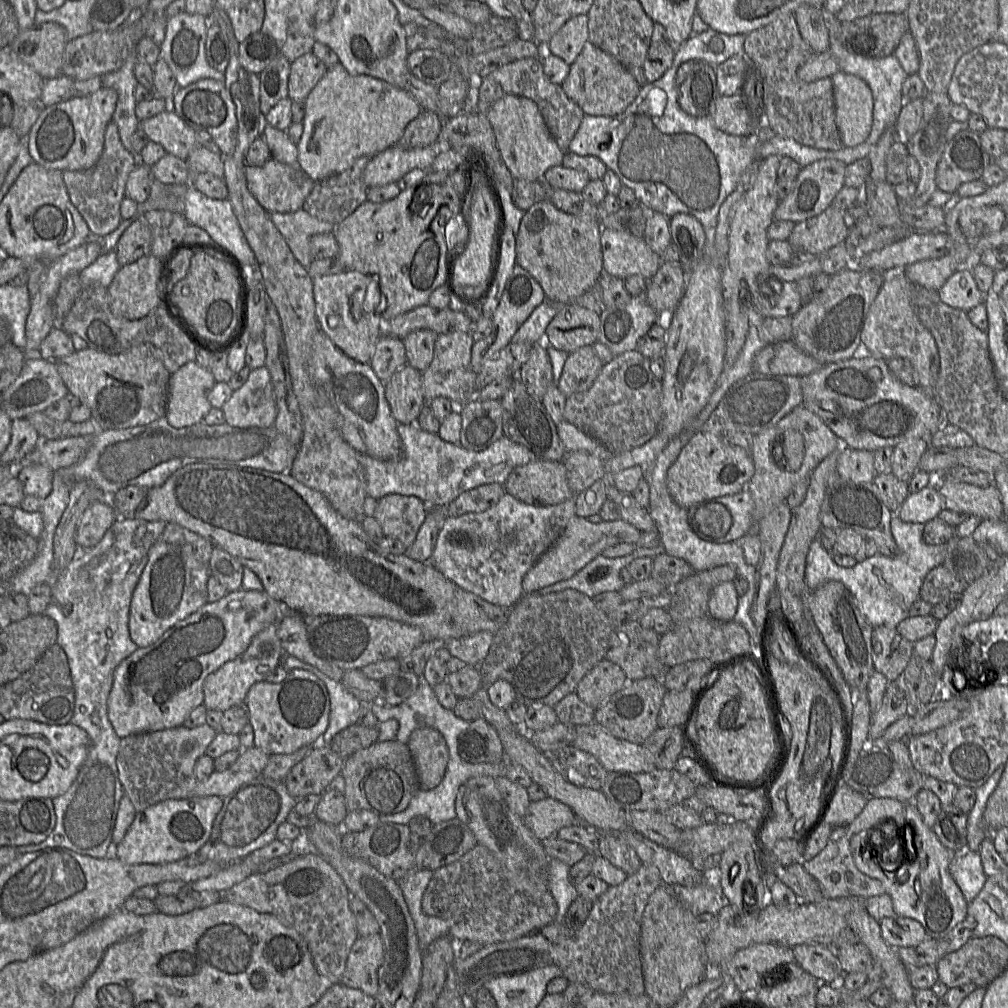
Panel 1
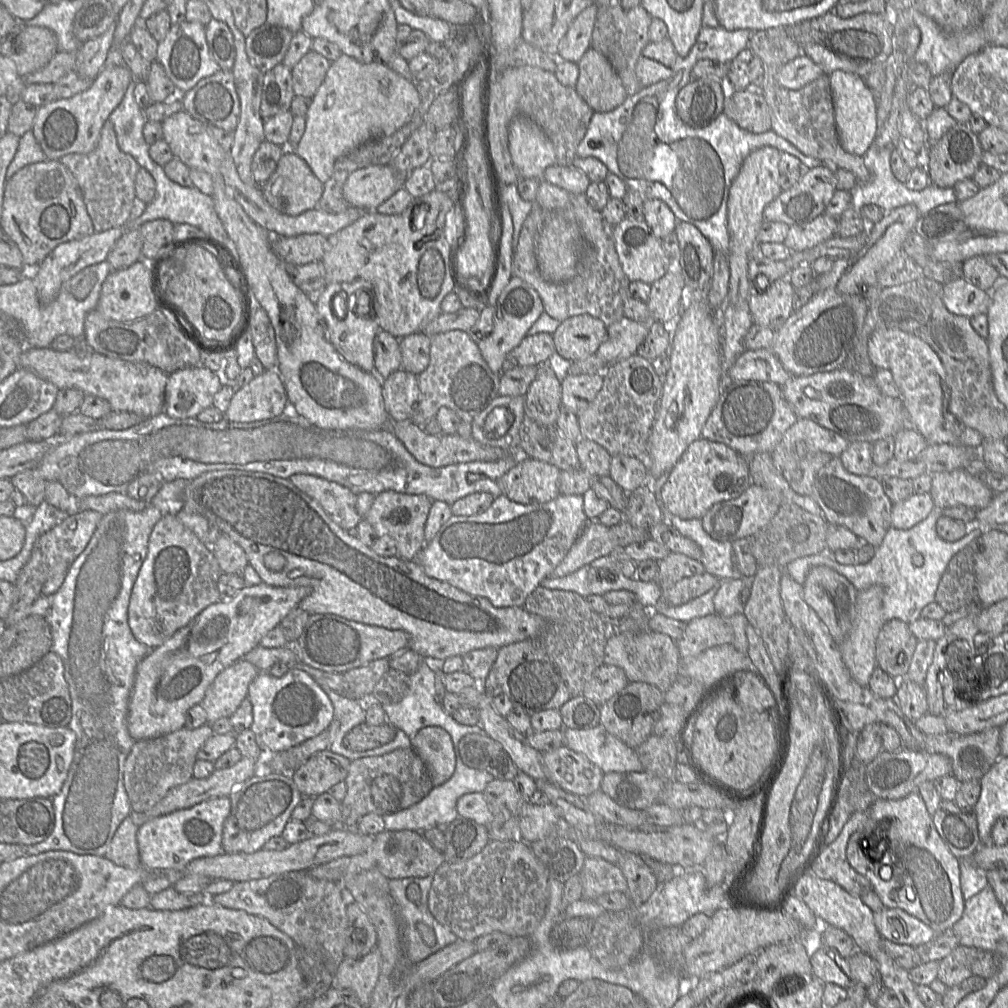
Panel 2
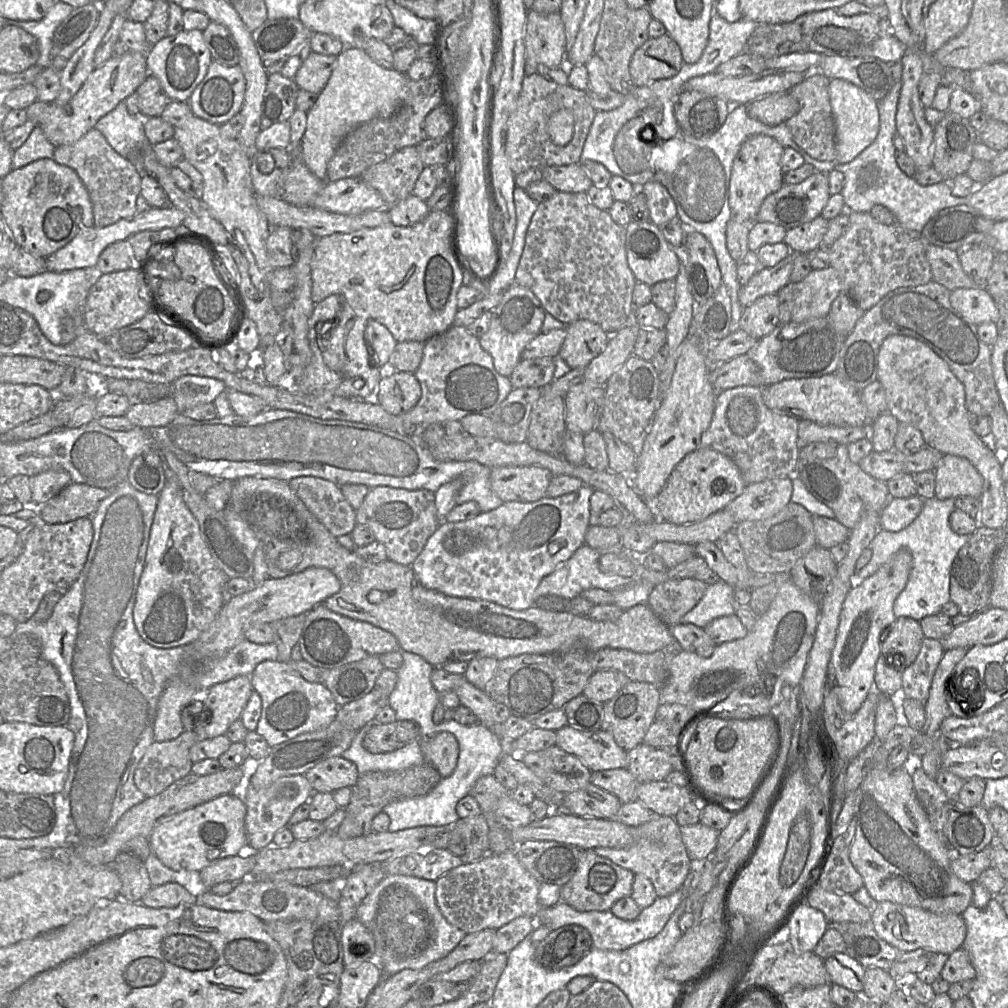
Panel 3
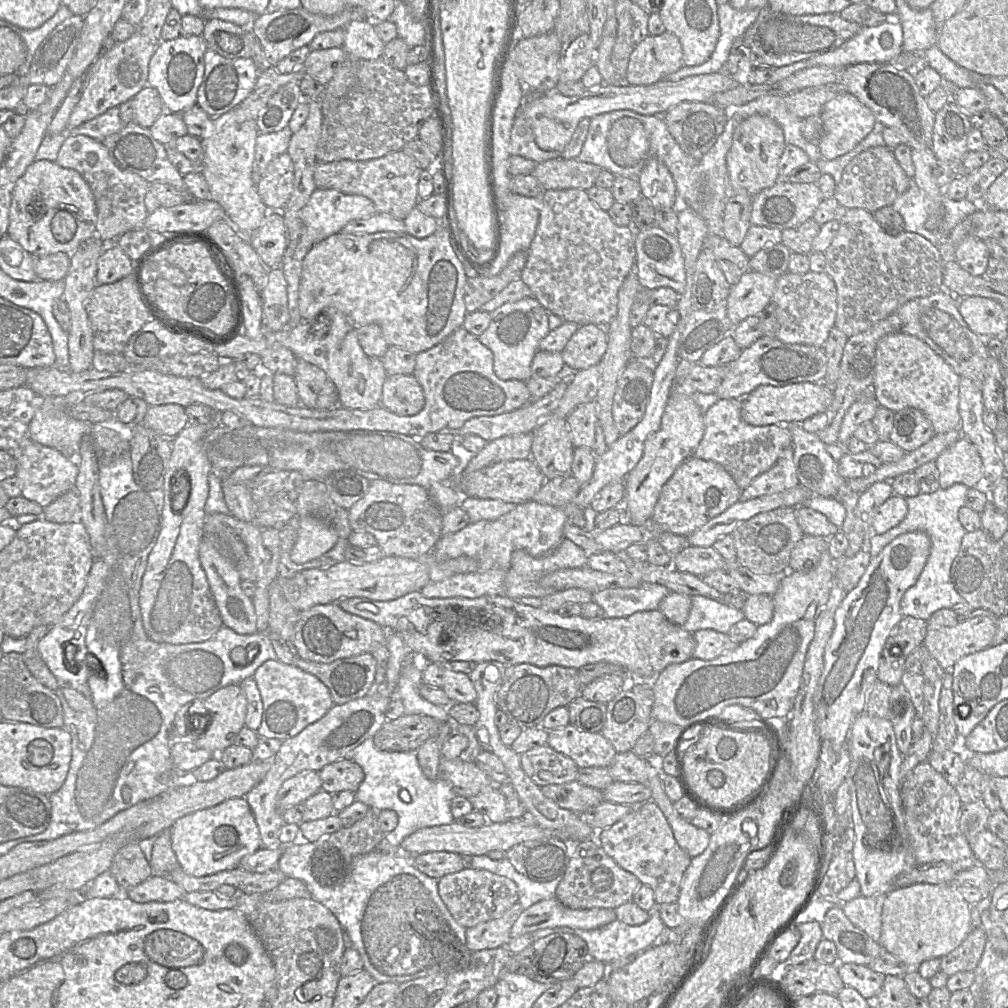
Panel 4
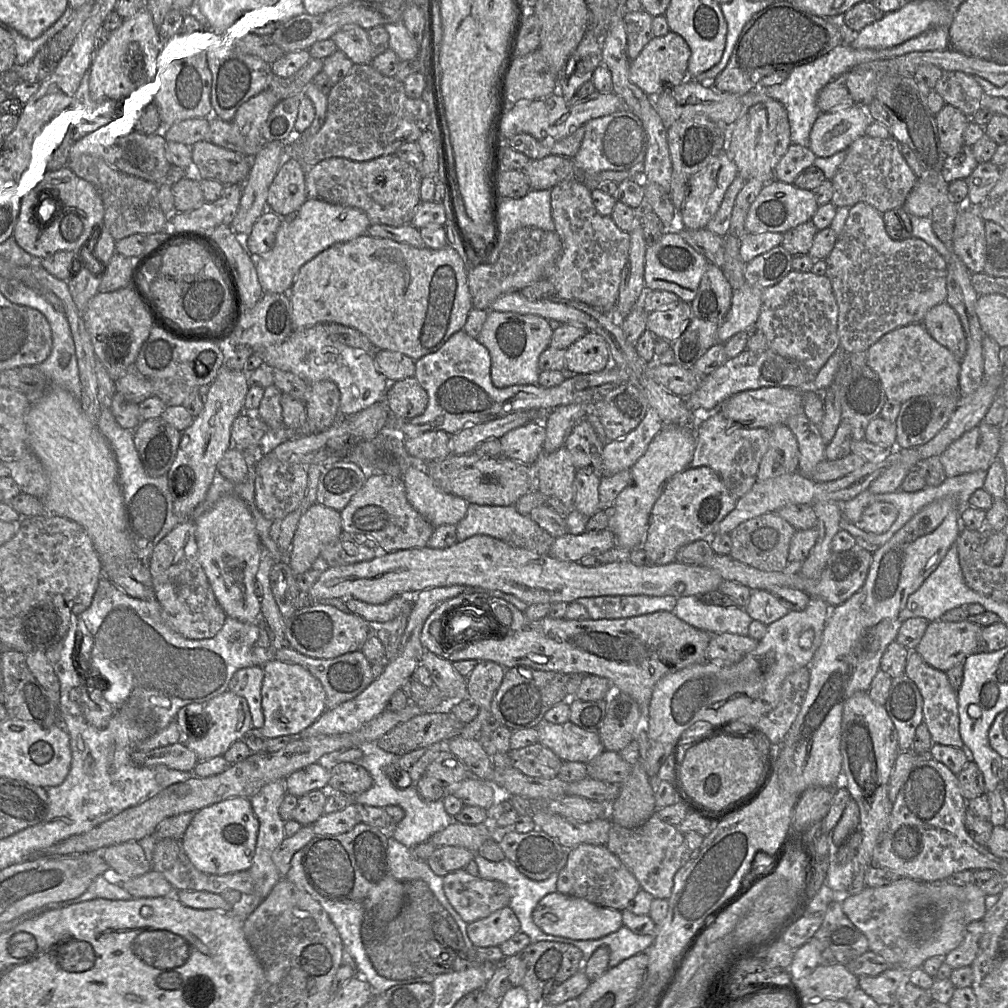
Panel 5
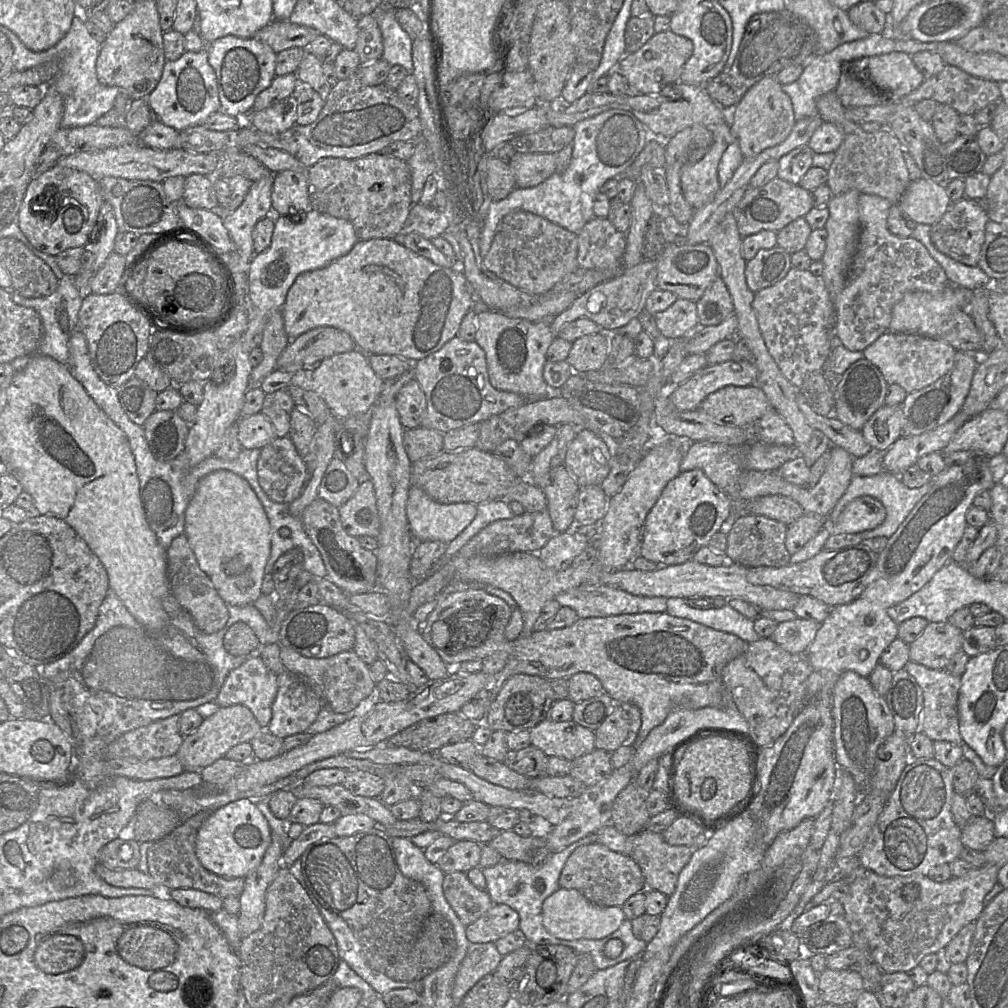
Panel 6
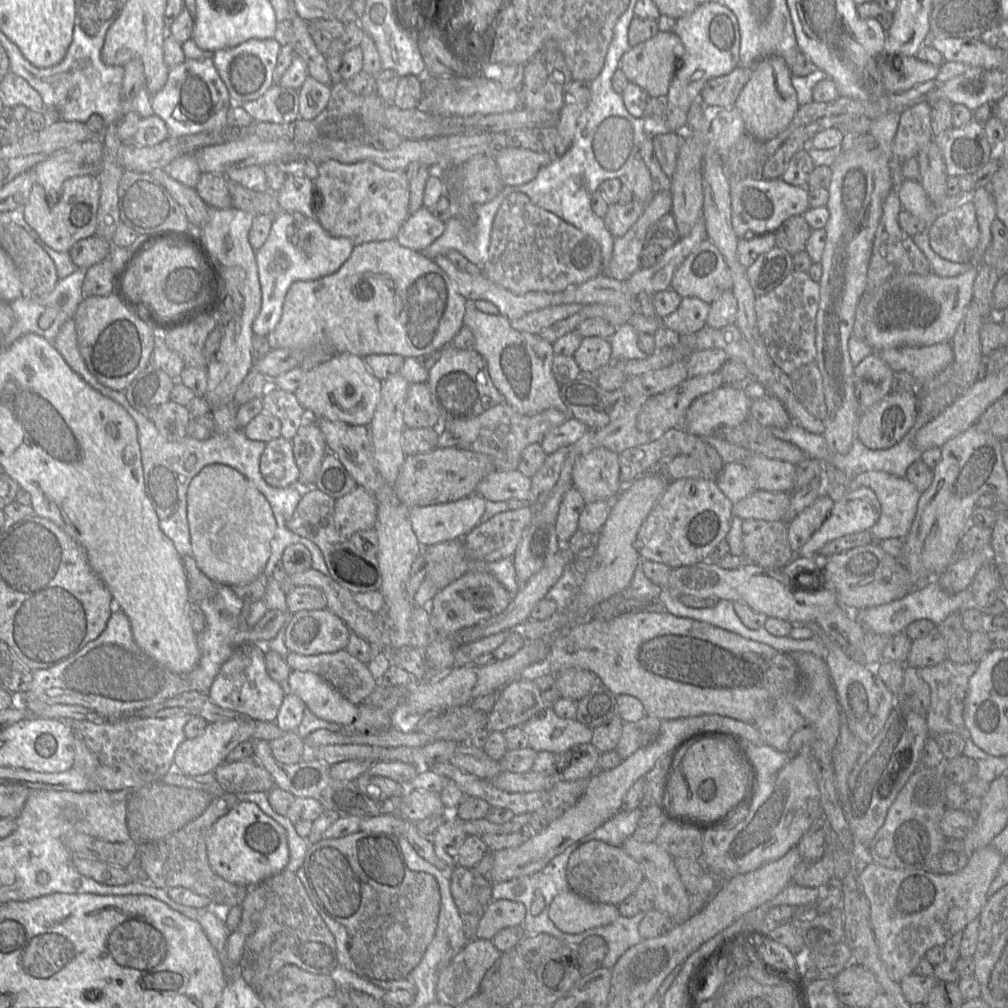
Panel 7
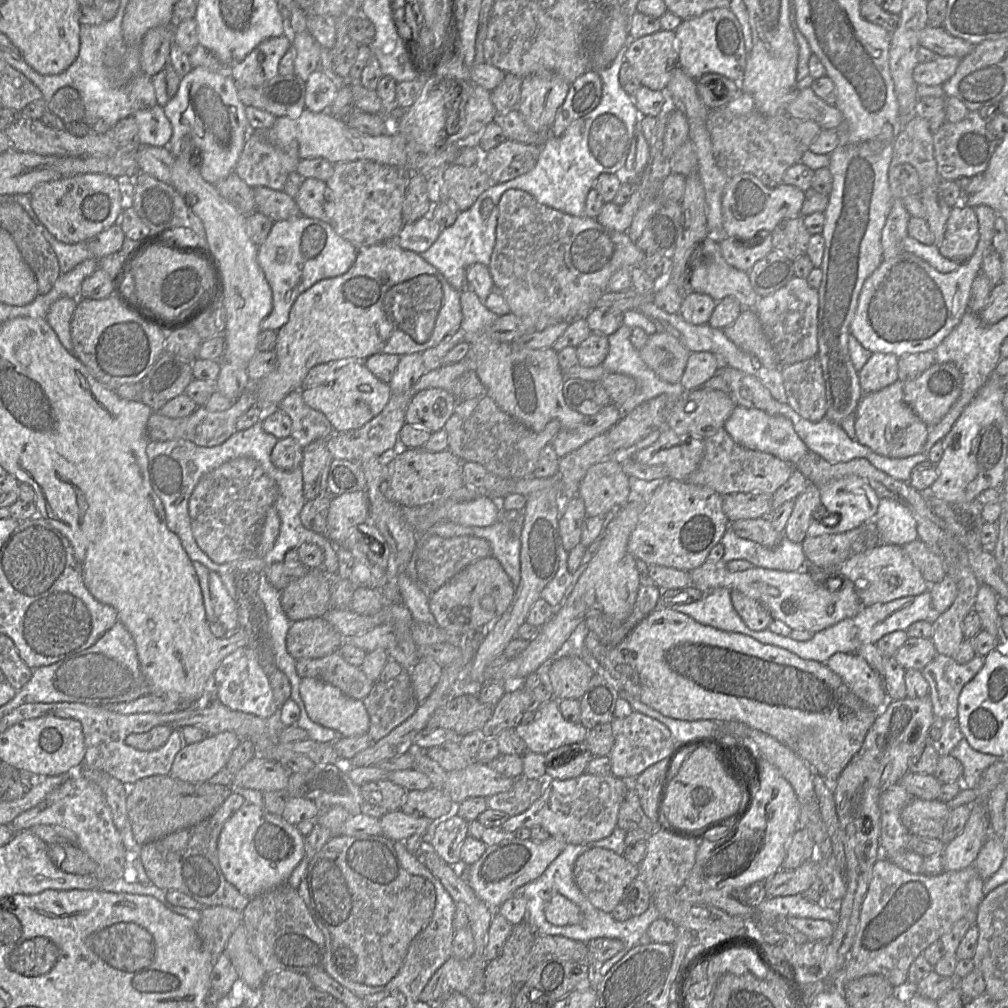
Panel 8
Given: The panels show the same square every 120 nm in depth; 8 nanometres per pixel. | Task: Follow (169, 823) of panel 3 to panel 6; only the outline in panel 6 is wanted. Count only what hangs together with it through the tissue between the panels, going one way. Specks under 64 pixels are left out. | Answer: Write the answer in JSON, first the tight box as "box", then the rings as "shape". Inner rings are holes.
{"box":[195,799,271,878],"shape":[[[240,799],[210,813],[198,830],[195,853],[202,866],[210,872],[222,877],[245,878],[261,863],[271,839],[269,823],[256,803]]]}

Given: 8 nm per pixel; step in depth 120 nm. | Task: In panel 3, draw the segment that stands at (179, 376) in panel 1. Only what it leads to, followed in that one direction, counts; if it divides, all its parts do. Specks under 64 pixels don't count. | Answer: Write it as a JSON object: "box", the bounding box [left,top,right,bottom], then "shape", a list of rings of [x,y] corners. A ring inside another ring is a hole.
{"box":[170,375,227,413],"shape":[[[195,375],[182,376],[170,385],[171,397],[180,413],[199,404],[213,403],[218,395],[227,391],[221,380]]]}

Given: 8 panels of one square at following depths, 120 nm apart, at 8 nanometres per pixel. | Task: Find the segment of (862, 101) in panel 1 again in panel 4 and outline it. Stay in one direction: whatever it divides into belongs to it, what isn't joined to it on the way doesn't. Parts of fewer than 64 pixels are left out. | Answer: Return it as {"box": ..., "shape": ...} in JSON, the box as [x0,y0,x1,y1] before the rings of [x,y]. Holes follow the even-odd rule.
{"box":[818,91,876,160],"shape":[[[848,91],[829,100],[821,111],[823,135],[818,149],[826,160],[833,160],[854,149],[874,128],[876,119],[871,110]]]}

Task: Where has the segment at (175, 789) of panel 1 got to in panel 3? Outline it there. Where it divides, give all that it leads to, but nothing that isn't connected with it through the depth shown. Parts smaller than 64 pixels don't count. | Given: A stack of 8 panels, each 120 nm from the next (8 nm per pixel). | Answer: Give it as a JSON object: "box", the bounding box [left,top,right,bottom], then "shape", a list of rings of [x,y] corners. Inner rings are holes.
{"box":[134,730,196,798],"shape":[[[187,730],[173,740],[154,741],[134,771],[135,786],[149,798],[190,774],[193,763],[189,751],[196,742],[196,732]]]}

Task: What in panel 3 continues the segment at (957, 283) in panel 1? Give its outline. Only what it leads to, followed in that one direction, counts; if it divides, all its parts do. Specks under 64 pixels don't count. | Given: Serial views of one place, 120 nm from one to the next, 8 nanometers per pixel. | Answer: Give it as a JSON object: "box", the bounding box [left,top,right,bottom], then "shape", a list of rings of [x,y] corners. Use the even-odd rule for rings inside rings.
{"box":[950,287,999,325],"shape":[[[985,287],[958,288],[950,292],[951,306],[974,325],[997,323],[999,310]]]}

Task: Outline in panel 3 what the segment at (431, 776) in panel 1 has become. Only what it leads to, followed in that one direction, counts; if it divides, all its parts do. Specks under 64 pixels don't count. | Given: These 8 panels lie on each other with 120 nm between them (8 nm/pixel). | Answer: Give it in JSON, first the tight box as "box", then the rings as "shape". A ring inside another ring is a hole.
{"box":[420,732,459,777],"shape":[[[439,732],[430,739],[421,741],[420,745],[425,761],[430,763],[441,777],[452,774],[459,757],[459,744],[452,733]]]}

